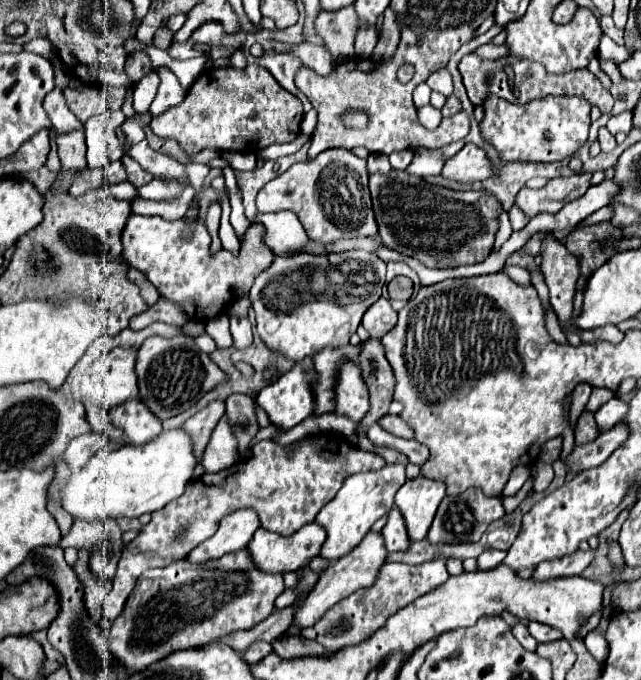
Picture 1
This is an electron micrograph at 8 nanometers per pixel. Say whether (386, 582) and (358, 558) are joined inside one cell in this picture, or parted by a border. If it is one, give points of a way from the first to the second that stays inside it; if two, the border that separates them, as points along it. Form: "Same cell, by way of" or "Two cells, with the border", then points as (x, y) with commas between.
Two cells, with the border (314, 625), (333, 605), (342, 601), (345, 597), (351, 596), (351, 593), (359, 589), (374, 585), (380, 568), (386, 562)

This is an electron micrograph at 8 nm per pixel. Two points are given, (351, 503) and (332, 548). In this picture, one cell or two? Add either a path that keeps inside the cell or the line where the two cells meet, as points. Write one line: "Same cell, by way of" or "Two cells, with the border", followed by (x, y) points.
Same cell, by way of (336, 536)

